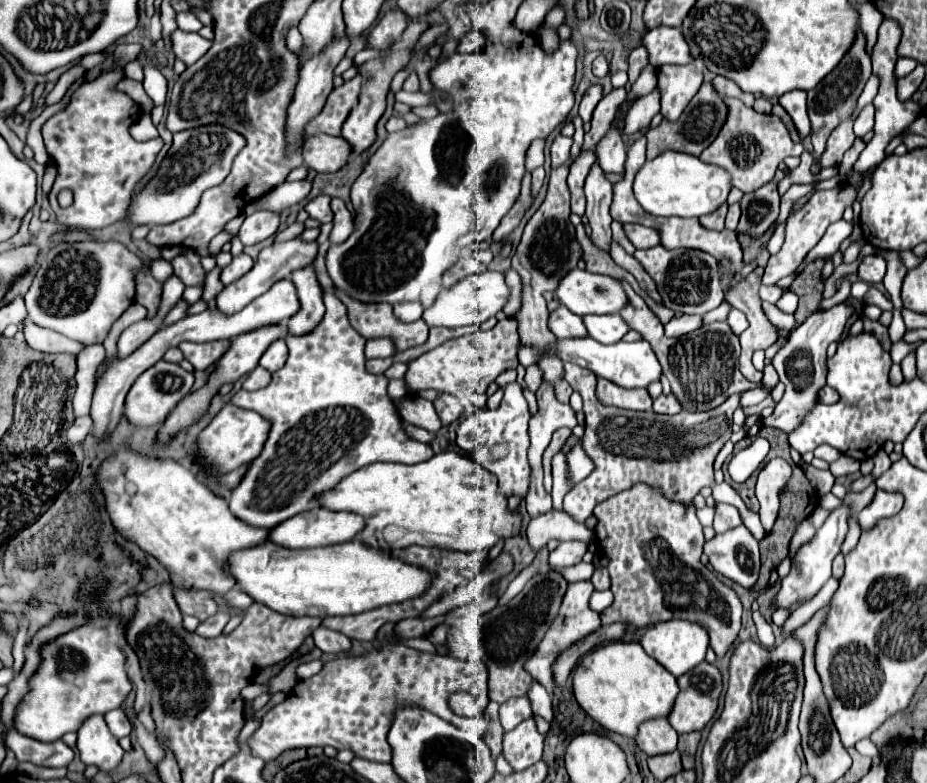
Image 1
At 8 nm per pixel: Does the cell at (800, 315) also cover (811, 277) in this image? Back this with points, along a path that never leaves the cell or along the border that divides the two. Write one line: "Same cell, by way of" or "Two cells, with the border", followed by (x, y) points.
Same cell, by way of (810, 297)

